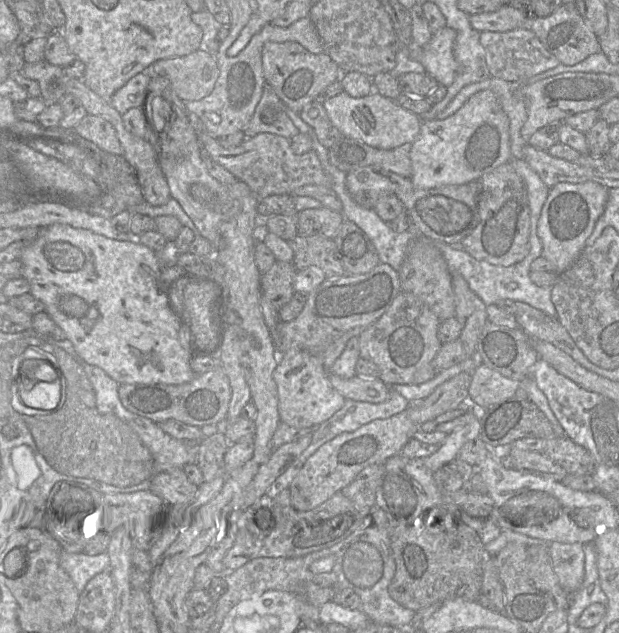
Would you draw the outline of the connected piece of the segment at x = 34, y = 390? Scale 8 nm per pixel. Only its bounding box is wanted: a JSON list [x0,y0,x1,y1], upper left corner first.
[19,376,61,410]

